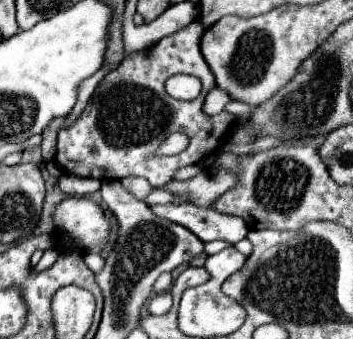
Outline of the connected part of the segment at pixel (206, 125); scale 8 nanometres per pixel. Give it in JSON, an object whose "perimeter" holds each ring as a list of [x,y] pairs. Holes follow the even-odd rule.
{"perimeter":[[[196,20],[176,34],[162,38],[150,50],[126,56],[120,66],[98,84],[80,118],[70,128],[58,132],[56,162],[60,168],[68,174],[100,180],[144,176],[152,188],[162,188],[174,180],[176,170],[200,162],[208,154],[208,140],[214,128],[212,118],[202,112],[204,98],[214,86],[214,74],[200,50],[204,30],[204,24]],[[180,72],[192,72],[192,76],[202,82],[202,92],[192,102],[174,100],[164,90],[166,80]],[[172,132],[184,132],[190,138],[190,146],[178,156],[156,156],[158,146]]]}

